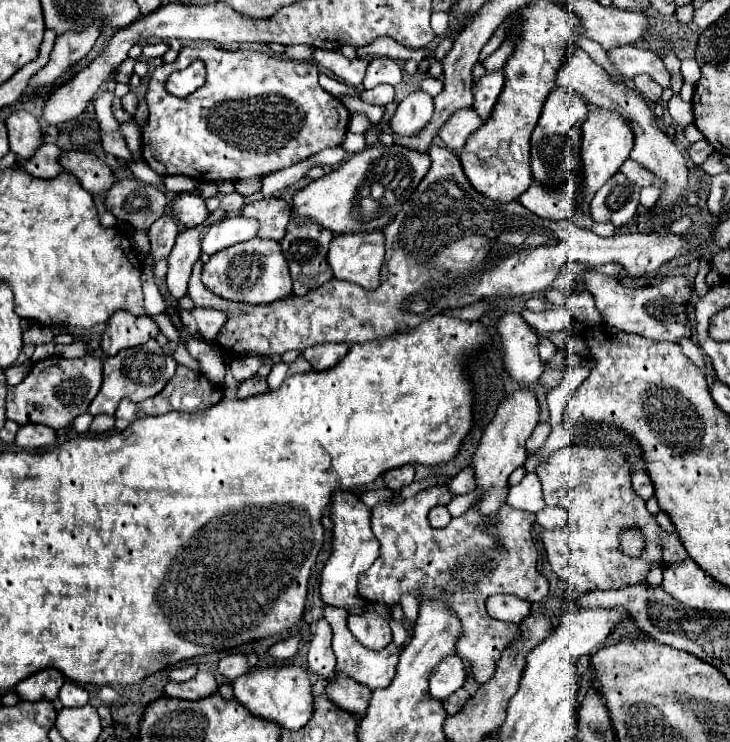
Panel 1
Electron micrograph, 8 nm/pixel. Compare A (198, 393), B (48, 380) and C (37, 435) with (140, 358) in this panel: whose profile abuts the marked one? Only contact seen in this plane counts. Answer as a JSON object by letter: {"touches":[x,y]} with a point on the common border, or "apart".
{"A":{"touches":[147,398]},"B":{"touches":[100,385]},"C":"apart"}

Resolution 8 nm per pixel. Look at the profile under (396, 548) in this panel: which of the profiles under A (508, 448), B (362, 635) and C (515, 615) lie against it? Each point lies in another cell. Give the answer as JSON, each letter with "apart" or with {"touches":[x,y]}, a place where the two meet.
{"A":{"touches":[485,514]},"B":{"touches":[380,604]},"C":{"touches":[499,594]}}

